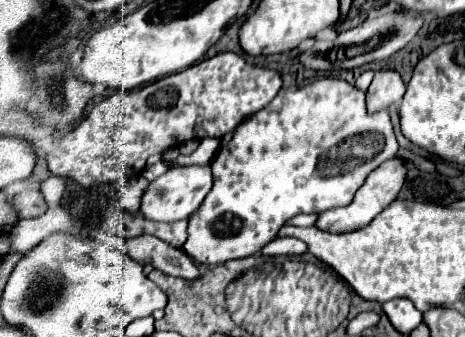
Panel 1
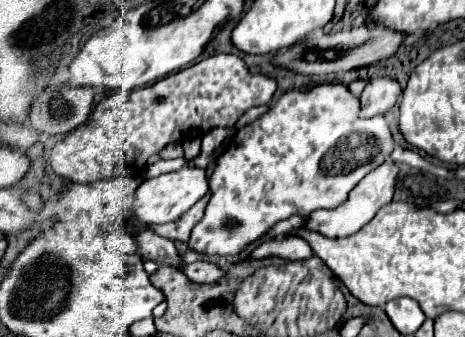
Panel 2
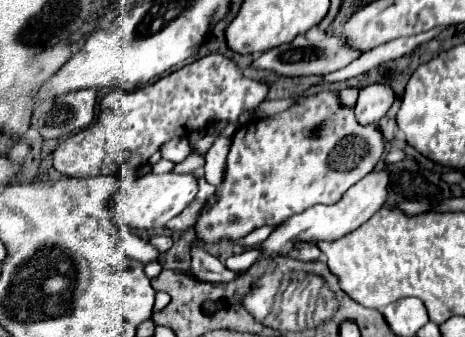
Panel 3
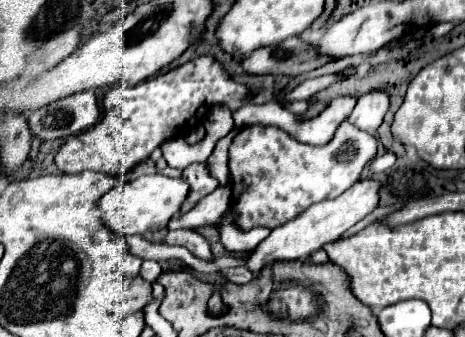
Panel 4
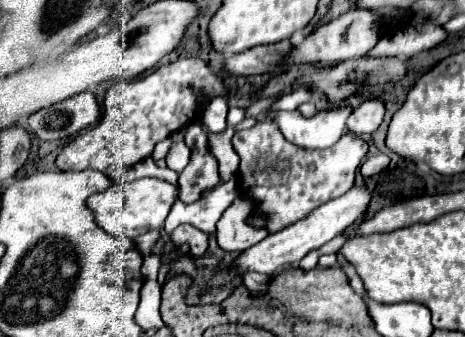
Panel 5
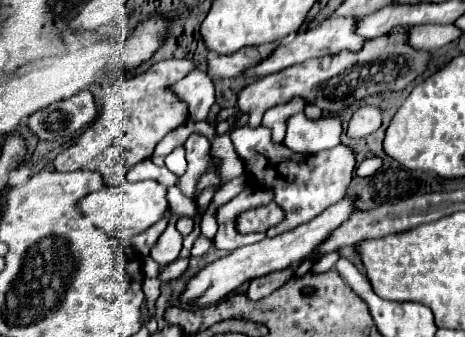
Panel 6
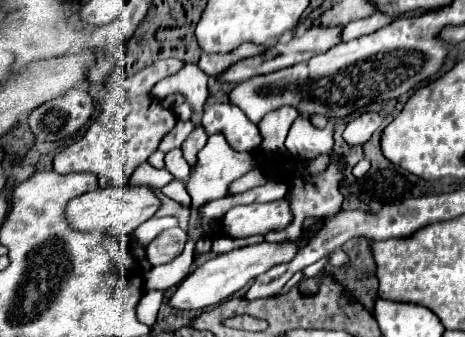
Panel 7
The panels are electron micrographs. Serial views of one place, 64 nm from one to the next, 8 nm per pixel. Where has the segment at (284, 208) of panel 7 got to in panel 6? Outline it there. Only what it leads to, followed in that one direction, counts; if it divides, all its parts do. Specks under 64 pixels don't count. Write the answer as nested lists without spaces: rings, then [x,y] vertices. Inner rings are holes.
[[[274,204],[268,206],[260,206],[254,210],[244,212],[238,218],[238,230],[240,232],[266,232],[272,224],[280,222],[280,208],[276,208]]]

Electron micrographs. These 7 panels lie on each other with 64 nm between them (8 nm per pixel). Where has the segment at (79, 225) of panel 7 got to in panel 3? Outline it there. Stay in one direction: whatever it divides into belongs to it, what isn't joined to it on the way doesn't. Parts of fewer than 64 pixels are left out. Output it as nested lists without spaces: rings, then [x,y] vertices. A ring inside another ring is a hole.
[[[146,174],[128,188],[120,188],[114,196],[114,222],[120,230],[162,230],[178,216],[198,194],[198,178],[194,174]]]

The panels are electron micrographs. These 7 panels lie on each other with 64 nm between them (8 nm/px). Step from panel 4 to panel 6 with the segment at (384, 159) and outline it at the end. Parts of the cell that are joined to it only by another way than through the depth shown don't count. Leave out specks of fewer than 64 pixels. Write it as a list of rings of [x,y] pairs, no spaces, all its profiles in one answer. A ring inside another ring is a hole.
[[[369,157],[362,161],[356,168],[356,175],[360,177],[368,177],[380,170],[383,164],[382,158]]]

